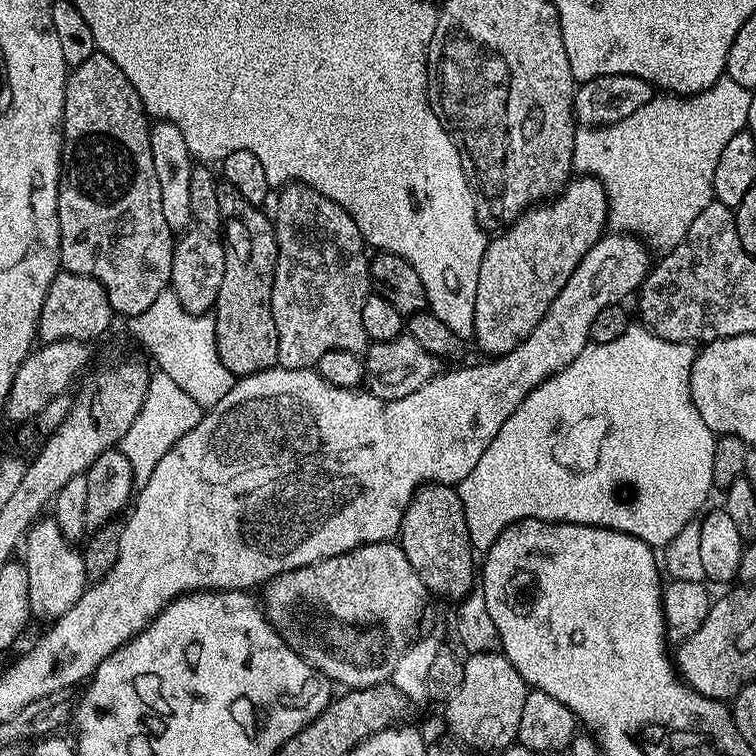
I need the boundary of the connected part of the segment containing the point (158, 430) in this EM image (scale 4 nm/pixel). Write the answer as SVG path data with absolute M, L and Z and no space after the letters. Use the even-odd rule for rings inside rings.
M156 370L149 375L146 402L142 402L142 410L138 410L138 418L126 430L126 434L119 442L119 450L126 454L130 461L130 470L134 470L137 485L142 486L154 474L154 466L177 444L181 438L194 426L198 426L202 415L201 406L190 398L186 391L168 378L162 371Z

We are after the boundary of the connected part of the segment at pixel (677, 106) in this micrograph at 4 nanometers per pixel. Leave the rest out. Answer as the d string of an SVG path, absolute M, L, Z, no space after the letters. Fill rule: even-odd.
M721 78L713 88L707 88L696 96L668 94L663 98L653 98L649 104L642 106L642 110L634 110L630 118L598 128L581 127L574 138L572 166L577 173L595 176L602 182L608 199L607 227L612 232L639 236L649 249L656 251L657 248L660 254L683 242L690 226L694 226L694 218L714 203L712 187L718 158L726 142L730 142L734 134L747 129L753 99L753 89Z

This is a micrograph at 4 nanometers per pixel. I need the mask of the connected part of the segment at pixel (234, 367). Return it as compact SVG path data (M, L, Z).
M217 183L222 243L228 253L228 272L222 274L222 287L214 309L218 357L236 378L277 367L278 334L270 306L274 266L278 258L276 226L263 207L246 202L234 186Z

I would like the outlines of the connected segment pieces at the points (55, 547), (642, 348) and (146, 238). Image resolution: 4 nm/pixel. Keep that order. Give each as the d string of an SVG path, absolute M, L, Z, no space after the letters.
M37 519L36 523L28 529L23 541L22 563L28 568L30 574L30 610L38 621L51 622L58 619L78 598L82 598L84 589L89 587L90 581L86 574L83 551L73 541L62 534L56 525L55 519Z
M630 326L614 342L602 342L593 344L589 342L560 372L555 372L552 376L547 376L541 384L535 388L528 397L502 422L502 430L494 434L494 442L486 446L486 454L478 458L478 466L466 474L466 478L460 481L458 491L462 510L466 514L466 526L470 530L470 542L477 553L484 554L510 526L519 520L546 520L550 524L589 524L599 528L613 528L616 532L625 532L642 542L649 544L654 550L663 550L668 547L674 538L678 538L678 530L682 526L693 523L697 519L698 513L705 507L708 495L714 492L712 475L714 474L714 446L716 445L716 433L702 422L702 414L692 401L690 394L690 374L696 361L697 349L692 344L679 344L670 342L666 338L658 338L654 333L643 326Z
M101 52L94 53L82 66L71 69L66 82L64 103L64 150L60 154L58 190L58 230L60 267L65 272L86 274L106 290L117 317L141 314L154 298L169 287L172 279L174 233L162 214L162 190L150 154L150 117L126 74Z

